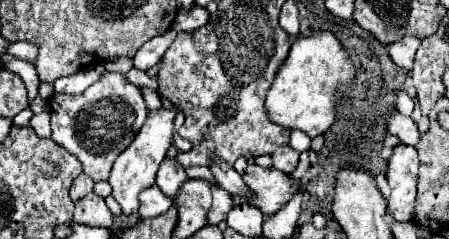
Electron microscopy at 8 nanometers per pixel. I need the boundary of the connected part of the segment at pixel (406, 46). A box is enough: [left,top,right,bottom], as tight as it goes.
[388,37,420,71]

